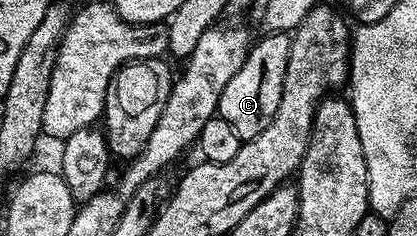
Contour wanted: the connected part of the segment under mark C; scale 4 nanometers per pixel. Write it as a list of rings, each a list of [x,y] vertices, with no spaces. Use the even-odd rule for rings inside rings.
[[[268,33],[260,42],[248,50],[248,58],[242,63],[238,75],[226,83],[220,96],[218,116],[226,119],[234,131],[238,131],[241,142],[262,135],[278,111],[278,99],[282,99],[282,83],[286,79],[286,63],[290,55],[290,37],[287,33]]]

